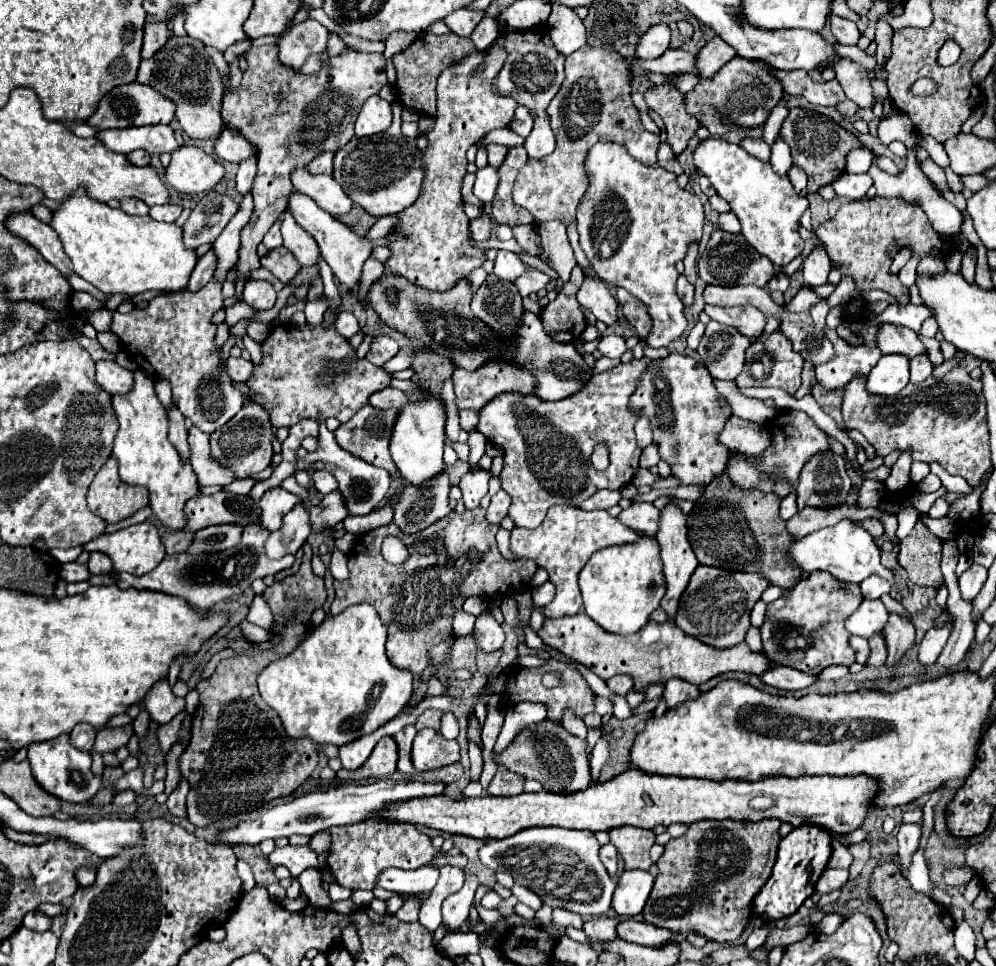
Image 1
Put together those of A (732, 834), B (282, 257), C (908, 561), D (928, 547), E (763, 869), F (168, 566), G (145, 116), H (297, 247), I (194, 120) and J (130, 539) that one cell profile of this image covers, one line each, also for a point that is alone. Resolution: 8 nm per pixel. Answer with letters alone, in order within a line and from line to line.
A E
B
C D
F
G
H
I
J

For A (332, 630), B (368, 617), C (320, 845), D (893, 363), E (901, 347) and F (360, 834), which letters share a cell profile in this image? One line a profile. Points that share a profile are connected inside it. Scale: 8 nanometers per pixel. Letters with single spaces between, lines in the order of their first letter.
A B
C
D
E
F

